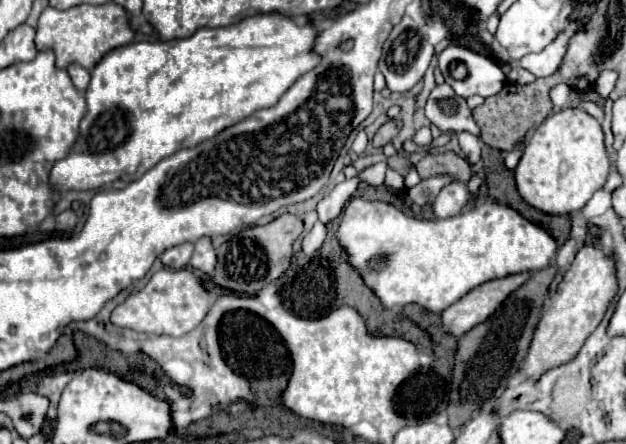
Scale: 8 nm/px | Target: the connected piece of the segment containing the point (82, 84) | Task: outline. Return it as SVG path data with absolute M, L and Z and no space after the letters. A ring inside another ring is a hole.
M70 65L68 73L70 73L70 79L78 91L84 91L88 87L88 69L84 69L80 65Z

